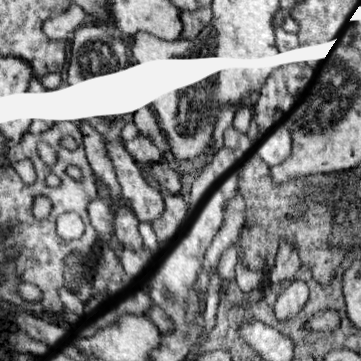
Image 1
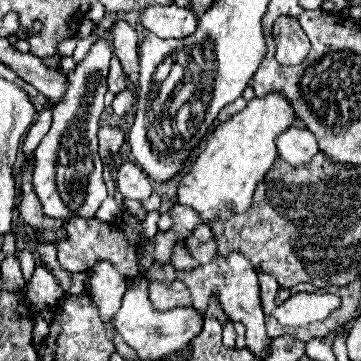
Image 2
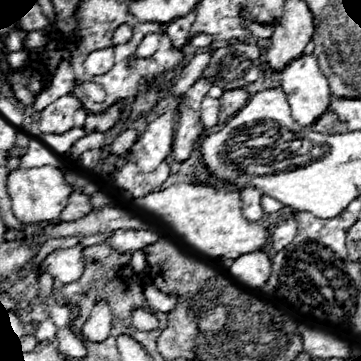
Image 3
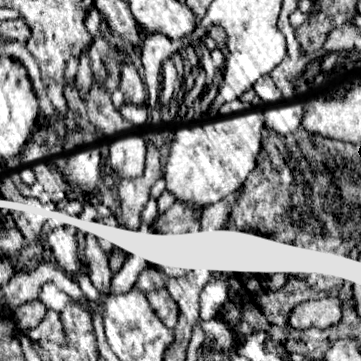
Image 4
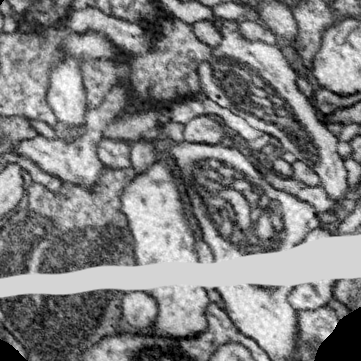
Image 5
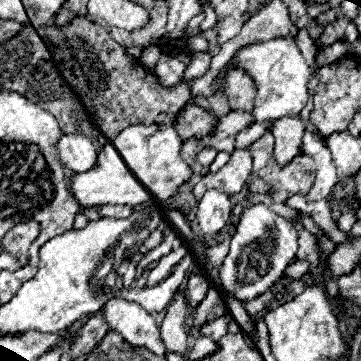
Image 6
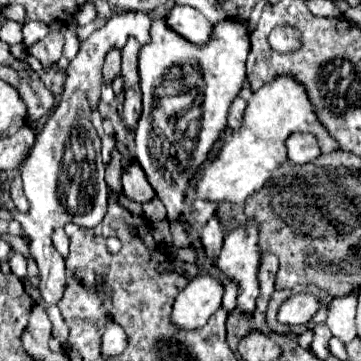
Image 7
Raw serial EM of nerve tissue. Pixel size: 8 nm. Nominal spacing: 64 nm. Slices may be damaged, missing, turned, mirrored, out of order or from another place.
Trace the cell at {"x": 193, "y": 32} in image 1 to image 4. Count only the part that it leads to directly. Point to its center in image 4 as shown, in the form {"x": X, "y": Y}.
{"x": 198, "y": 1}

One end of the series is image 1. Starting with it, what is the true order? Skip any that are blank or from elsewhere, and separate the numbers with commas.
1, 3, 4, 6, 2, 5, 7

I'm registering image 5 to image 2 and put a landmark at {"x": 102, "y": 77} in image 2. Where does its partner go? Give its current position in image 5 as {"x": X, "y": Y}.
{"x": 309, "y": 163}

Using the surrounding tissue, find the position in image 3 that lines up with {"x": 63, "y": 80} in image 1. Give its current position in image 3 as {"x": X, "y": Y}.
{"x": 202, "y": 44}

